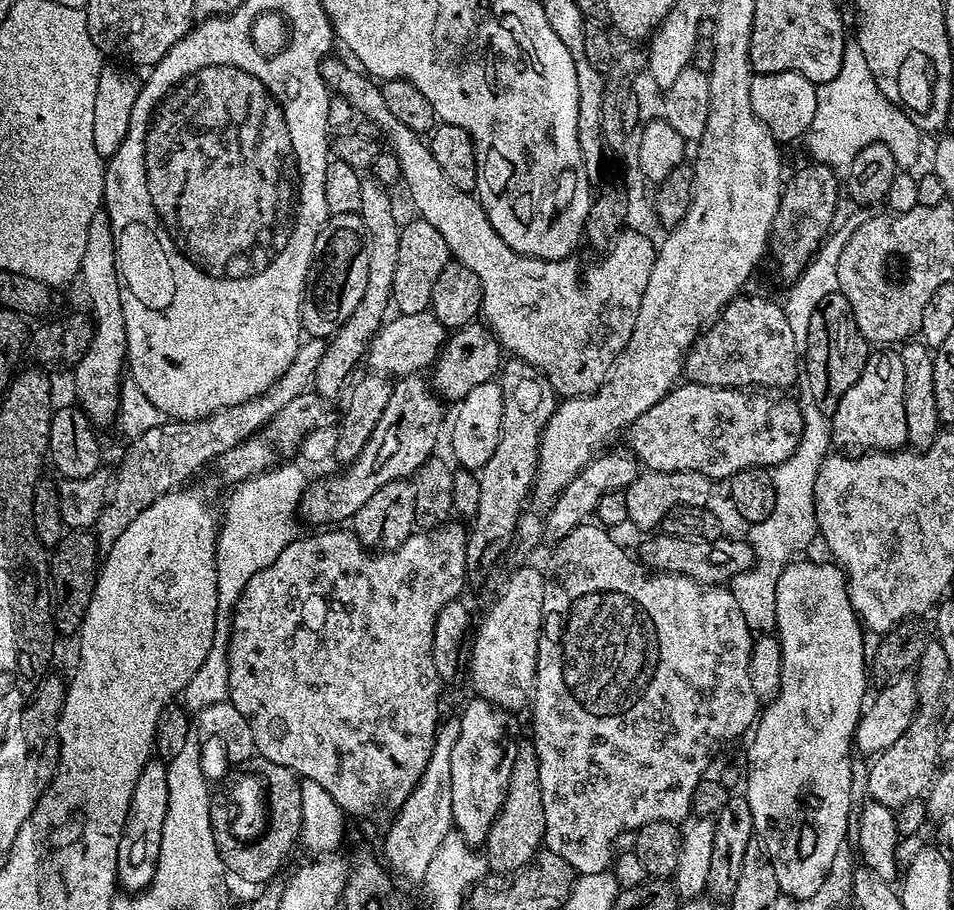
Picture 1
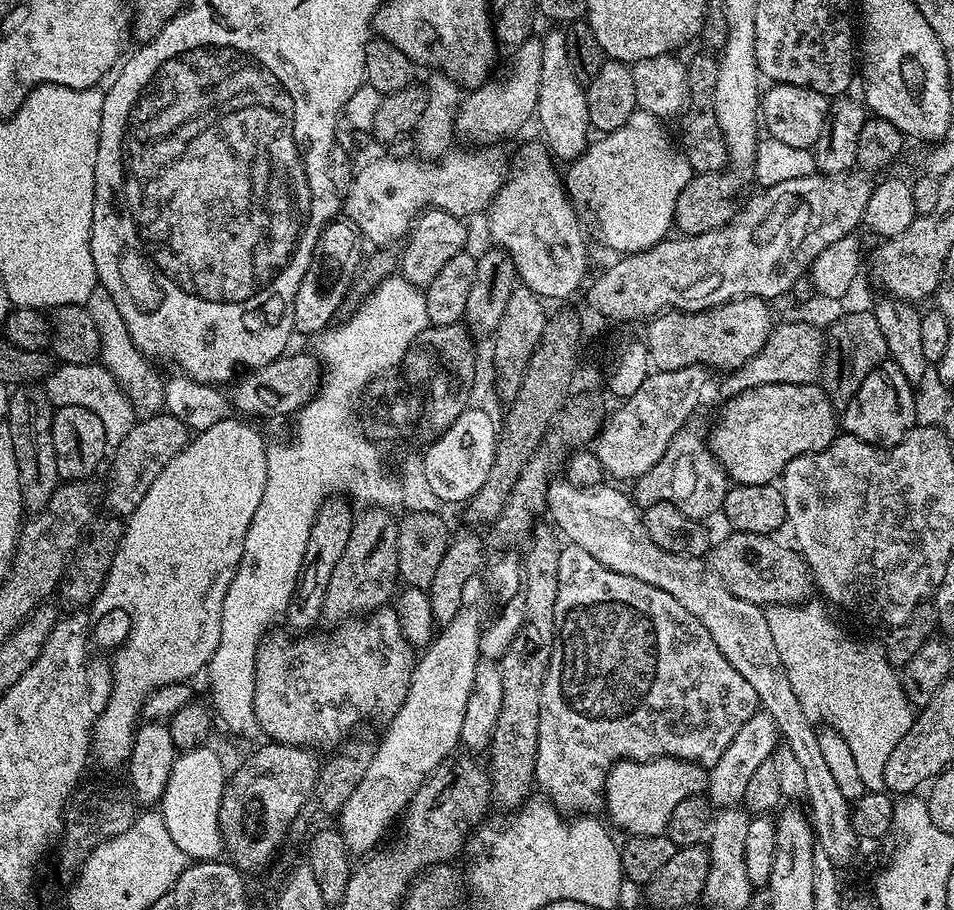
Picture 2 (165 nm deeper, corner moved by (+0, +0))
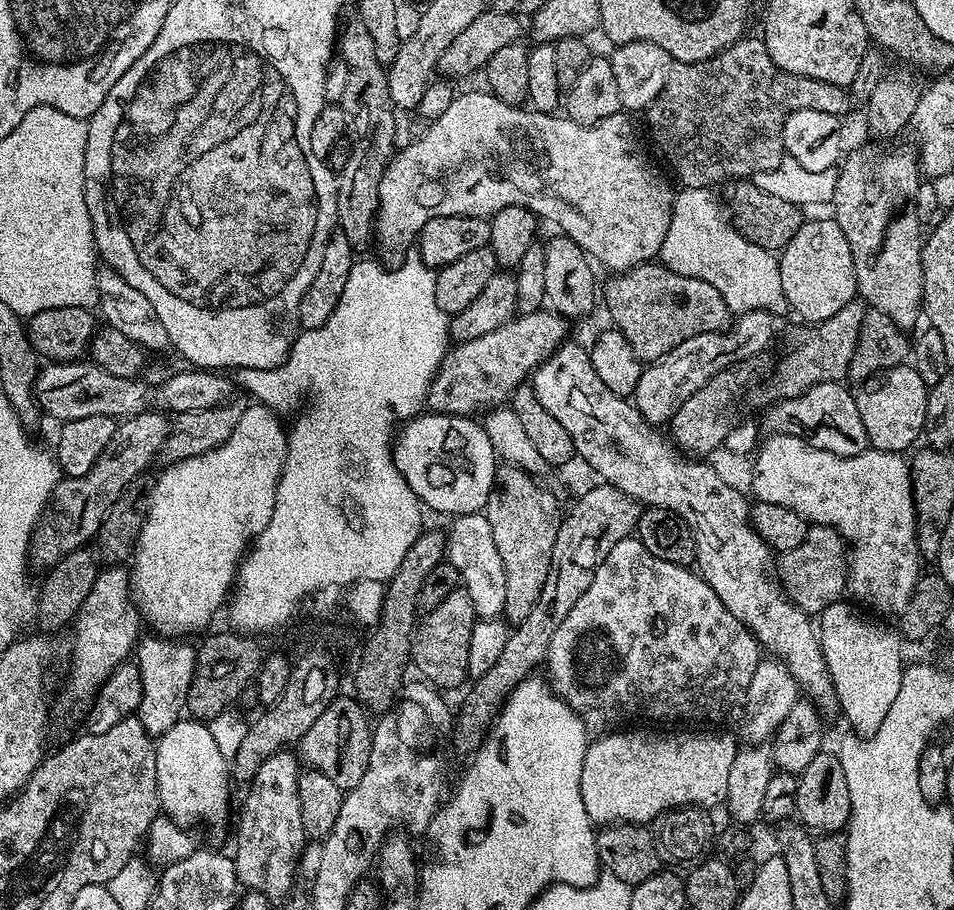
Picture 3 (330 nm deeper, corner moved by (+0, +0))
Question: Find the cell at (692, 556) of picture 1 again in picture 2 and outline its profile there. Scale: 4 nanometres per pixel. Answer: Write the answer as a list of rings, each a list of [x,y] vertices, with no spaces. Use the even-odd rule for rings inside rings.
[[[745,532],[727,533],[725,540],[711,545],[706,563],[738,598],[761,606],[769,604],[802,604],[813,595],[814,581],[808,571],[808,564],[795,547],[787,548],[776,541],[775,535],[746,534]]]

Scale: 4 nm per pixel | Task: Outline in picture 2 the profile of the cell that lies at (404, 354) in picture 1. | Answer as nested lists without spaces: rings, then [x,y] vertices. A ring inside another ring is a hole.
[[[293,351],[291,354],[285,354],[278,357],[274,362],[270,362],[261,368],[254,368],[245,371],[243,374],[235,377],[234,383],[230,388],[230,399],[232,406],[237,413],[246,418],[256,418],[252,416],[288,416],[300,411],[304,405],[312,401],[312,397],[316,395],[322,379],[322,365],[315,355],[304,352]]]

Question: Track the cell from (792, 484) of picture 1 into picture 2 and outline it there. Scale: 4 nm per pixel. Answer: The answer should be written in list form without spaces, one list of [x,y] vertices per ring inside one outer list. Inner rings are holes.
[[[812,598],[802,604],[769,604],[764,608],[764,613],[766,626],[770,626],[774,646],[778,649],[778,658],[782,658],[786,678],[790,678],[791,689],[794,690],[803,713],[810,718],[818,716],[831,731],[839,733],[853,755],[858,774],[867,791],[883,791],[886,759],[909,732],[916,717],[914,708],[904,692],[897,669],[886,658],[883,647],[871,648],[868,644],[851,640],[832,621],[827,610],[829,611],[819,599]]]

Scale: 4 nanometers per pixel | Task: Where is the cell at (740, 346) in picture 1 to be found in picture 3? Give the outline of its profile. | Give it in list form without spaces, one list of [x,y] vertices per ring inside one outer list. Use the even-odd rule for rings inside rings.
[[[659,262],[640,264],[609,277],[602,284],[602,304],[608,307],[611,323],[625,336],[640,362],[660,360],[674,346],[686,342],[686,338],[707,332],[727,332],[734,323],[734,314],[710,282],[671,272]]]

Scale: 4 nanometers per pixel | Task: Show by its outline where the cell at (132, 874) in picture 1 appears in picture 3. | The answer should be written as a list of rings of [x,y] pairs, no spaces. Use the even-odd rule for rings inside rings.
[[[159,634],[141,635],[134,649],[134,663],[141,671],[142,696],[138,715],[142,726],[149,736],[159,738],[166,734],[166,730],[174,726],[185,715],[190,694],[190,682],[194,678],[196,669],[196,648],[188,645],[189,641],[184,638],[169,638]]]

